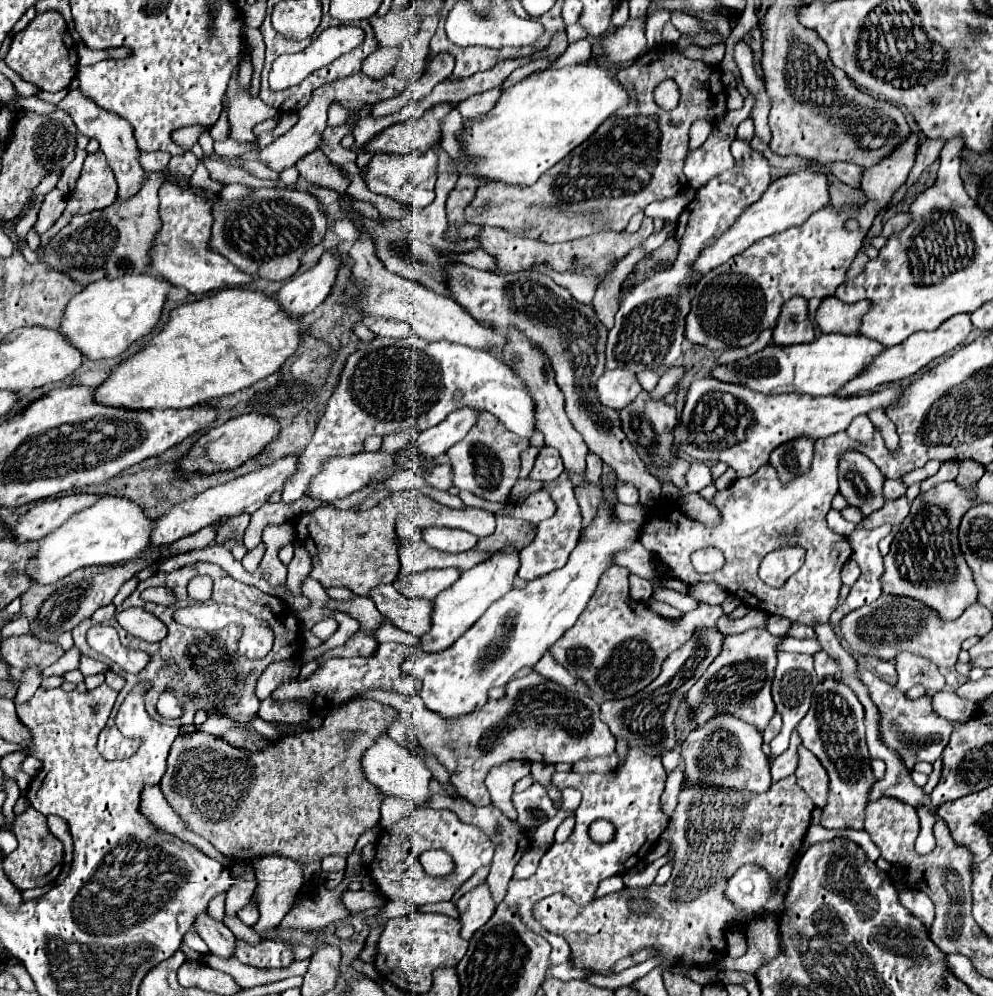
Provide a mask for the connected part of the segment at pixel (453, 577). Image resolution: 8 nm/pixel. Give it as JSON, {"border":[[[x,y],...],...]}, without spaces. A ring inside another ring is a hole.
{"border":[[[451,567],[451,569],[431,569],[423,573],[413,573],[413,575],[397,575],[393,586],[397,591],[403,593],[405,597],[425,597],[425,599],[435,599],[441,591],[451,587],[459,579],[461,571]]]}

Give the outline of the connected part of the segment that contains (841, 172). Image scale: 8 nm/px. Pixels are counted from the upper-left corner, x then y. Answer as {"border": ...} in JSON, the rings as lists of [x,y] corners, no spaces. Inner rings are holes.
{"border":[[[833,163],[831,165],[831,173],[841,181],[841,183],[847,183],[851,187],[861,187],[861,177],[863,177],[863,171],[865,167],[859,167],[859,165],[853,165],[853,163]]]}

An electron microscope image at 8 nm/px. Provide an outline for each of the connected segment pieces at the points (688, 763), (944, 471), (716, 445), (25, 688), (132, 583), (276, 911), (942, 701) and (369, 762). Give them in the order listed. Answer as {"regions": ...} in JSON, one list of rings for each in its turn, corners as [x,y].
{"regions":[[[[719,715],[703,727],[691,731],[681,743],[681,767],[687,785],[719,785],[749,789],[751,793],[763,793],[771,787],[771,763],[761,749],[759,731],[731,715]]],[[[944,461],[935,475],[921,482],[921,491],[925,492],[940,483],[954,480],[957,475],[958,463],[956,461]]],[[[697,379],[691,383],[681,423],[675,427],[675,451],[685,445],[689,455],[697,461],[723,461],[737,477],[753,475],[763,463],[769,461],[769,453],[779,445],[795,437],[807,435],[813,439],[829,437],[837,431],[845,431],[857,415],[865,415],[873,409],[887,409],[901,399],[903,387],[889,387],[869,395],[763,395],[749,387],[735,383],[723,383],[719,379]]],[[[27,669],[23,675],[21,675],[21,687],[17,691],[17,697],[15,697],[15,703],[27,703],[35,691],[39,689],[41,685],[41,677],[39,677],[39,669]]],[[[131,578],[127,582],[125,582],[121,588],[119,589],[118,593],[113,598],[113,603],[115,606],[121,605],[123,601],[131,595],[131,593],[136,589],[137,585],[139,584],[139,580],[137,581],[136,578]]],[[[265,855],[265,857],[255,857],[251,861],[251,867],[257,871],[257,891],[259,891],[259,921],[251,927],[257,933],[267,933],[267,929],[273,929],[279,925],[279,921],[287,915],[293,897],[298,893],[303,879],[305,879],[305,863],[291,859],[291,857],[281,857],[281,855]]],[[[939,691],[933,695],[933,711],[949,721],[967,721],[975,715],[975,703],[959,699],[953,691]]],[[[383,735],[381,739],[377,739],[375,745],[365,751],[361,763],[363,763],[363,769],[367,773],[367,779],[371,783],[375,783],[383,793],[405,799],[419,809],[425,807],[427,801],[431,799],[431,791],[429,791],[431,771],[427,771],[427,767],[423,767],[423,763],[419,763],[405,747],[391,741],[389,735]]]]}

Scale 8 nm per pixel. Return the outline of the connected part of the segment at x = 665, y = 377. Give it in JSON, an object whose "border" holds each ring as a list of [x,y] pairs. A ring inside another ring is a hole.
{"border":[[[673,367],[673,369],[669,369],[667,373],[663,373],[656,388],[650,393],[651,397],[659,399],[671,393],[673,390],[673,383],[679,379],[679,375],[681,375],[681,367]]]}

